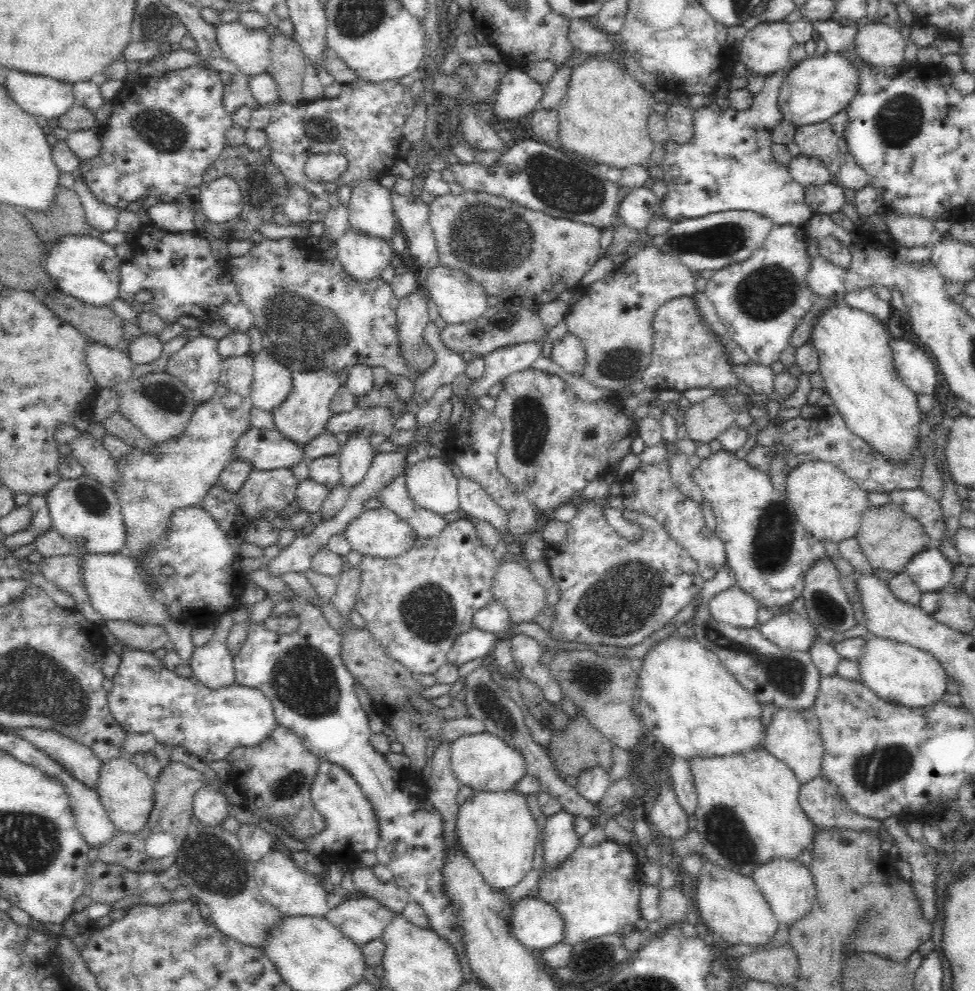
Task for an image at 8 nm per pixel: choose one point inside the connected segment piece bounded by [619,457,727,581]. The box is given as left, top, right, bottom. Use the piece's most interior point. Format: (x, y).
(648, 489)

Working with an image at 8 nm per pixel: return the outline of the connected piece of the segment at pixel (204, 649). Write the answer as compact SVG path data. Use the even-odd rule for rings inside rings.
M230 611L222 613L215 622L211 639L204 646L194 648L192 653L189 665L193 677L210 690L235 684L233 654L226 645L226 638L232 626Z

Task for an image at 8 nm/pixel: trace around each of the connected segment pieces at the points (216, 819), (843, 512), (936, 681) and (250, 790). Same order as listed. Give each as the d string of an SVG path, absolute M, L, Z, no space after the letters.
M203 787L193 798L193 815L202 825L220 827L229 818L225 797L214 789Z
M806 461L787 472L785 493L800 524L817 540L840 543L858 532L862 513L871 505L862 490L842 469L826 461Z
M866 636L866 646L858 658L862 683L886 702L910 708L922 708L941 702L947 693L948 675L940 661L929 652L909 644L892 642L877 636Z
M278 726L262 744L238 747L228 754L227 760L233 763L233 773L229 780L236 789L241 790L243 808L262 820L279 816L292 821L292 833L286 833L286 836L280 833L285 841L288 840L287 844L293 846L302 838L326 829L326 820L310 799L320 759L302 744L294 731Z

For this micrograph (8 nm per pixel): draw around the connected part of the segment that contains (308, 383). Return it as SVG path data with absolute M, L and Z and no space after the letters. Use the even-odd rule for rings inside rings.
M314 368L293 372L293 388L286 400L271 410L275 429L284 437L306 446L318 434L326 433L325 422L331 414L329 404L336 396L337 390L343 385L339 374L330 368Z

